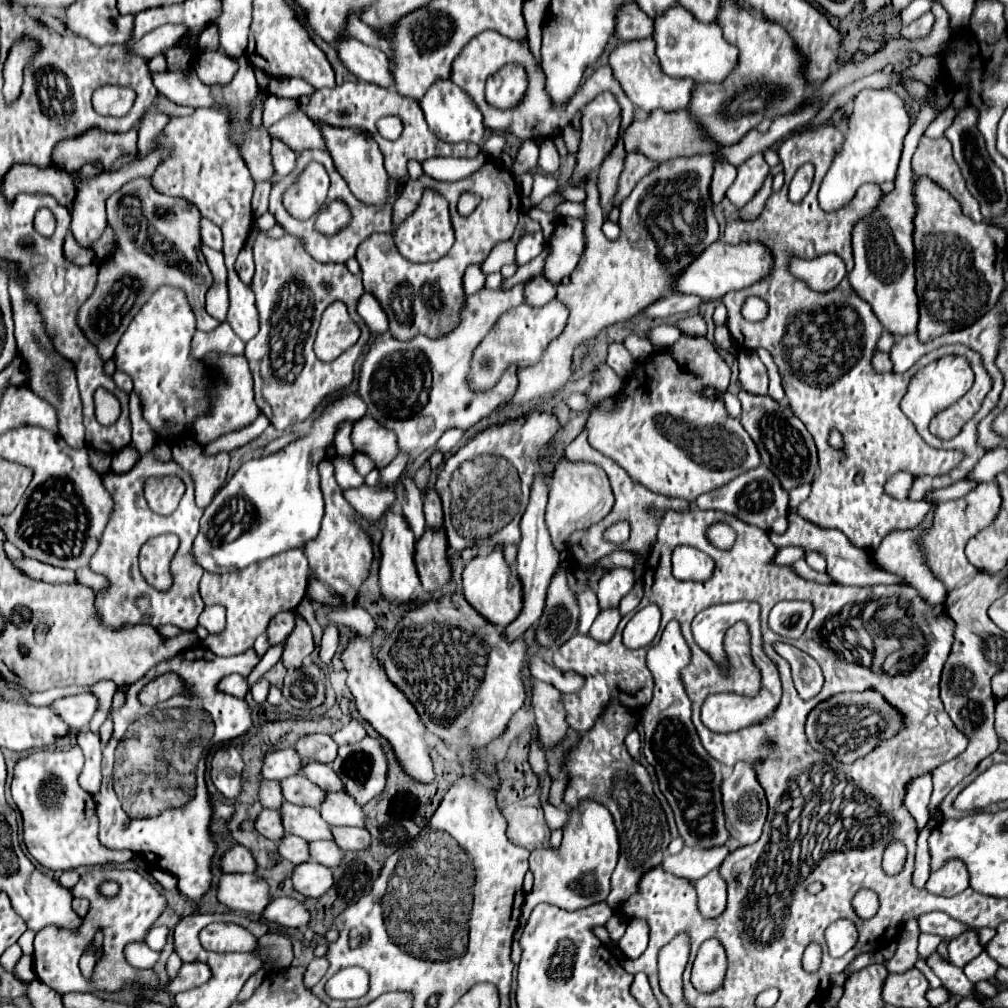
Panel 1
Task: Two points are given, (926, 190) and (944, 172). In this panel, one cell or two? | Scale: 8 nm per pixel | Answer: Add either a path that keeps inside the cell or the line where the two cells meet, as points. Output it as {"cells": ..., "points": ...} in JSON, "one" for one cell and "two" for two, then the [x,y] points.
{"cells":"two","points":[[914,178],[920,178],[921,176],[930,178],[959,202],[965,216],[968,216],[973,222],[979,223],[984,221]]}

